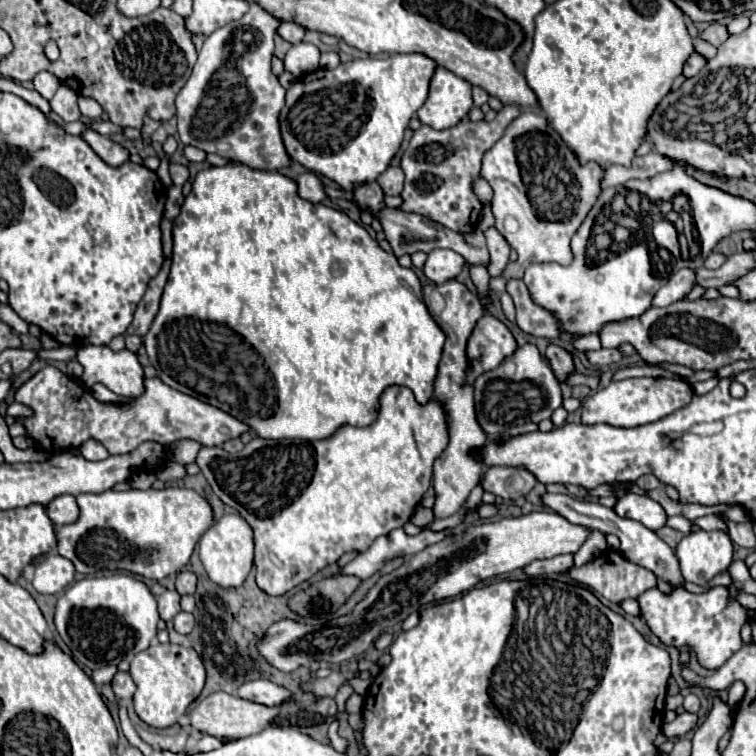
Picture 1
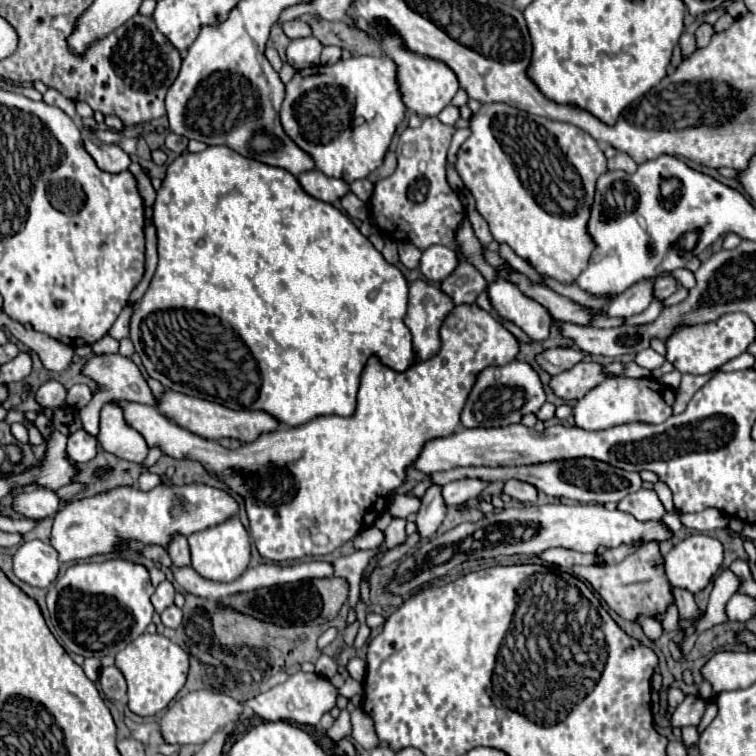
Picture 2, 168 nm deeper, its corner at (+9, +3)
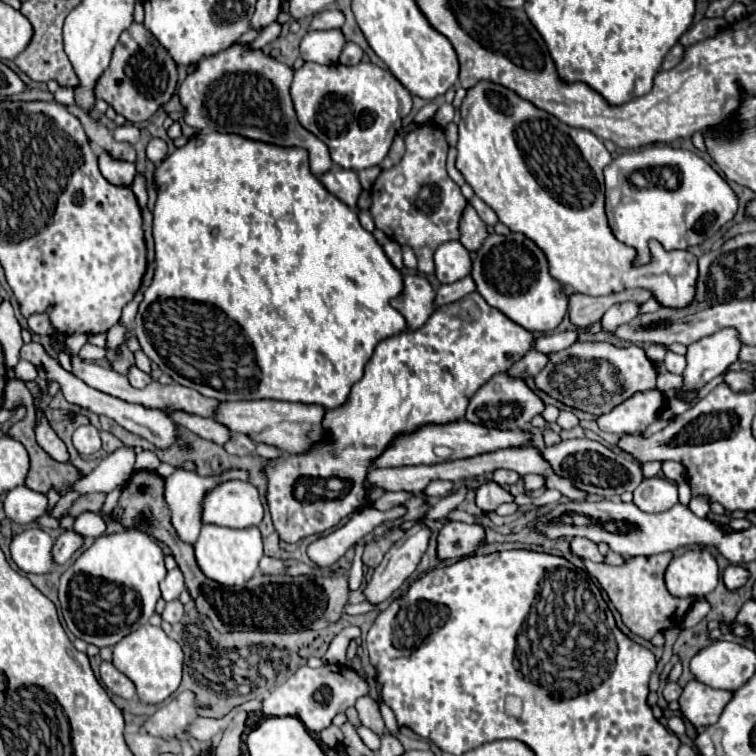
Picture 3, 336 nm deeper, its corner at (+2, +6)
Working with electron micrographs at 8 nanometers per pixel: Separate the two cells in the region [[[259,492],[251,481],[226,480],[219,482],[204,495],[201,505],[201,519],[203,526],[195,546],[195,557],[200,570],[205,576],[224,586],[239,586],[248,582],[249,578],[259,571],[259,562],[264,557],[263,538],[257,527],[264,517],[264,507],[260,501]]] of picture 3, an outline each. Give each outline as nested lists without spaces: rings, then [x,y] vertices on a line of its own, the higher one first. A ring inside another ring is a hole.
[[[251,481],[219,482],[204,495],[201,505],[203,524],[228,528],[257,526],[263,520],[264,507]]]
[[[203,524],[195,546],[195,557],[205,576],[224,586],[239,586],[259,571],[259,562],[264,557],[263,538],[257,526],[228,528],[216,524]]]

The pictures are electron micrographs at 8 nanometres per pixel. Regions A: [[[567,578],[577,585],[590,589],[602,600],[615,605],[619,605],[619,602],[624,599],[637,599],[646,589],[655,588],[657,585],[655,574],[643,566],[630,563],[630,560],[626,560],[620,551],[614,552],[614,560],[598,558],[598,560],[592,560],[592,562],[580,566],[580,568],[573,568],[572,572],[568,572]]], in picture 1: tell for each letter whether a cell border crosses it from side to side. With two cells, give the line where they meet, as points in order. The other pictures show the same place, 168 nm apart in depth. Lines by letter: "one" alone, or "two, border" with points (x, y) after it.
A: one

